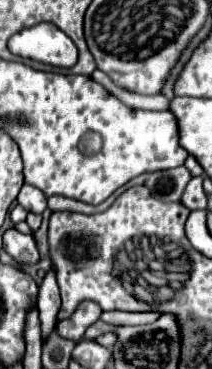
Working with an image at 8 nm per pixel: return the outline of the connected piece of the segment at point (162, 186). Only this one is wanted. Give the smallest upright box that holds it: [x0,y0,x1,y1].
[143,166,191,202]

